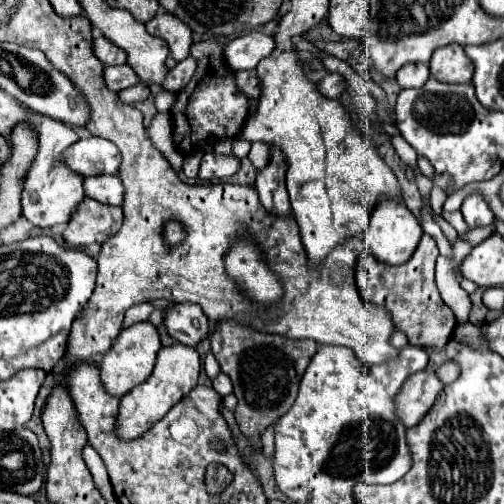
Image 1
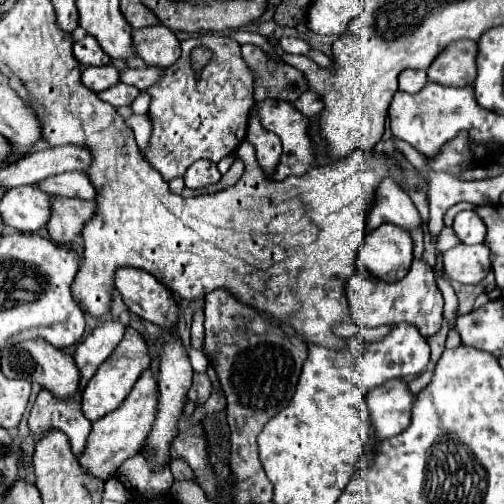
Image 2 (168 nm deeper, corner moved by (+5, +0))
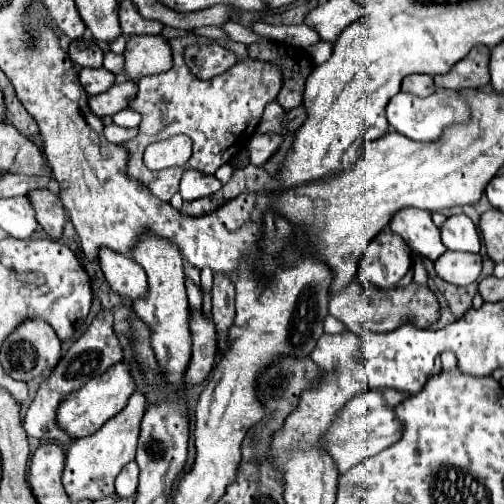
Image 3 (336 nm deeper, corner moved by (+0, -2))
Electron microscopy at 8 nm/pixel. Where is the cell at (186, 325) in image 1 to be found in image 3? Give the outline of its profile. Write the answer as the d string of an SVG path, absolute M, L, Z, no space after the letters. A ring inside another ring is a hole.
M102 247L98 253L98 261L106 281L118 295L130 297L130 299L138 299L146 295L148 291L146 271L130 257Z

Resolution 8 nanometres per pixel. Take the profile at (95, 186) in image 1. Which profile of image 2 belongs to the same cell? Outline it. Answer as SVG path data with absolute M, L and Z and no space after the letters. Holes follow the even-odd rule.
M81 171L53 175L51 179L45 179L37 185L43 191L47 191L51 195L59 195L59 197L79 197L79 199L95 199L97 197L97 189L93 187L91 179Z

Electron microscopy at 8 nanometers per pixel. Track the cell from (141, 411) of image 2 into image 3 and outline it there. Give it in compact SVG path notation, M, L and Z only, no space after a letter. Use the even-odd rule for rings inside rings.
M134 393L128 401L128 405L114 415L102 429L98 429L94 435L76 439L68 451L66 451L66 465L62 473L62 483L72 501L98 501L114 493L114 479L122 471L126 463L130 463L136 457L136 445L138 445L138 433L140 433L140 421L146 409L146 401L142 393Z

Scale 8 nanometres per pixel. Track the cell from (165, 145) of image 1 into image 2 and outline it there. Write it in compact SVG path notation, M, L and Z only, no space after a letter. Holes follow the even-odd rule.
M131 115L131 117L125 119L125 121L127 121L127 125L133 129L139 149L141 149L141 151L143 151L143 149L149 149L149 133L151 133L149 117L147 117L147 115Z

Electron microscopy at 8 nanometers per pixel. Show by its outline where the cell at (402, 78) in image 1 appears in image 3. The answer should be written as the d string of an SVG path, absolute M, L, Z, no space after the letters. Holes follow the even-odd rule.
M410 75L402 81L402 91L418 97L430 97L436 91L436 85L430 75Z

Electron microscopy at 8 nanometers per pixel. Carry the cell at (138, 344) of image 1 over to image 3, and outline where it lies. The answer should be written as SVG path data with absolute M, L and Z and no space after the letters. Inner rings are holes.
M118 363L112 369L108 369L104 375L94 377L90 383L86 383L78 391L66 395L60 401L60 409L56 409L56 423L72 439L88 437L88 435L96 433L108 419L112 419L116 413L120 413L126 407L132 393L134 393L134 381L128 371L128 365Z

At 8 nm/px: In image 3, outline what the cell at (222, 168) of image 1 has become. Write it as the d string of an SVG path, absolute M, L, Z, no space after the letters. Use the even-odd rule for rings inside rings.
M188 169L180 181L180 195L184 201L194 201L200 197L210 197L222 187L222 183L214 175L206 175L202 171Z

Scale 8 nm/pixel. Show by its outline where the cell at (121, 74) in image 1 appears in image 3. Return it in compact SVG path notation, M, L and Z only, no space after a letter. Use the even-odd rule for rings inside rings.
M98 67L98 69L80 69L78 79L80 79L82 89L92 97L92 95L98 95L98 93L110 89L114 85L116 77L108 69Z

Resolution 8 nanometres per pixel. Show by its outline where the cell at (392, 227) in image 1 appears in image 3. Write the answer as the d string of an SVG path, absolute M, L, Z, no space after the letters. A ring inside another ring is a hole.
M390 229L382 231L366 247L362 259L358 261L358 281L364 285L374 285L380 289L400 287L402 279L412 273L412 253Z

